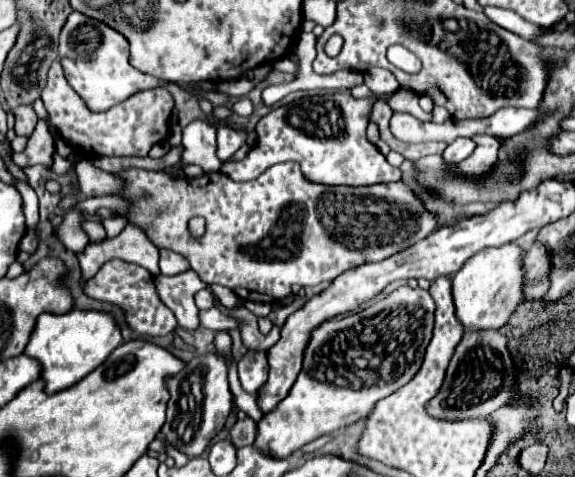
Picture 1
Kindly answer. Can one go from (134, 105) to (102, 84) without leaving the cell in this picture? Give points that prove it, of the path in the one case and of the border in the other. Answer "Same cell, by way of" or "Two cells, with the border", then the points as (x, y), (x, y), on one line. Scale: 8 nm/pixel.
Two cells, with the border (94, 112), (107, 111), (114, 107), (114, 105), (128, 99), (130, 95), (133, 95), (133, 92), (155, 87)

